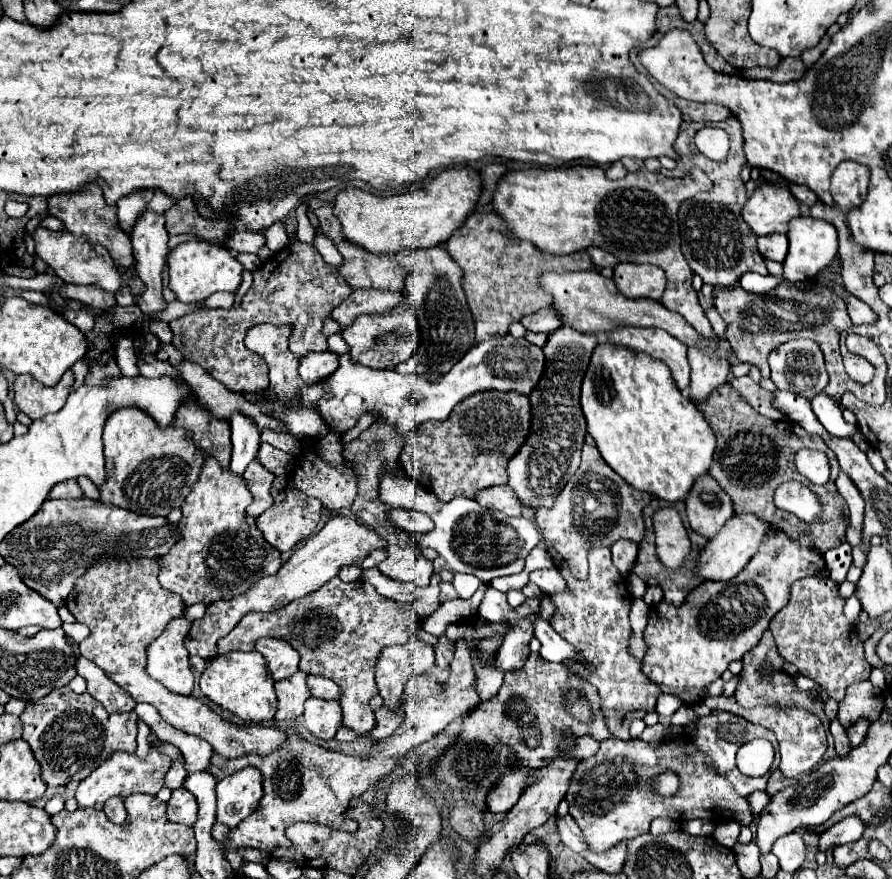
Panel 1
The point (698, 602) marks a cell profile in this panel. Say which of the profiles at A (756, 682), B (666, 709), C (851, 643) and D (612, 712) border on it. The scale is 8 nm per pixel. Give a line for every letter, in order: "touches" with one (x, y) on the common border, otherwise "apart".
A: touches (760, 638)
B: touches (676, 696)
C: touches (788, 598)
D: touches (650, 678)

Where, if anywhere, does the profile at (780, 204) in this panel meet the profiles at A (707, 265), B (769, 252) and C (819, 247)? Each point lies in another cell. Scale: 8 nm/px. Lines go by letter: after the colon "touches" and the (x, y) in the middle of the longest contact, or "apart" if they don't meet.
A: touches (745, 221)
B: touches (772, 234)
C: touches (789, 221)

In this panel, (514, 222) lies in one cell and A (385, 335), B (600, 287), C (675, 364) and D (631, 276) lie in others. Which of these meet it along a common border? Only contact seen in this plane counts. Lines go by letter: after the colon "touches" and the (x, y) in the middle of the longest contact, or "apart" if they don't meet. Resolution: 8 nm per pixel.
A: apart
B: touches (683, 318)
C: touches (689, 366)
D: touches (651, 264)

